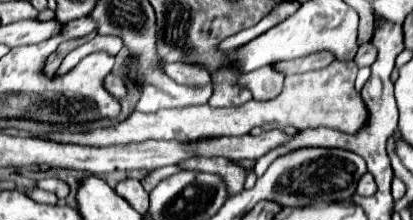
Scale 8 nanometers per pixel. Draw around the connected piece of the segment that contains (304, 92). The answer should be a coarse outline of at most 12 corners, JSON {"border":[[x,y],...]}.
{"border":[[358,66],[284,80],[278,98],[186,106],[42,140],[112,146],[326,126],[354,134],[366,106]]}

